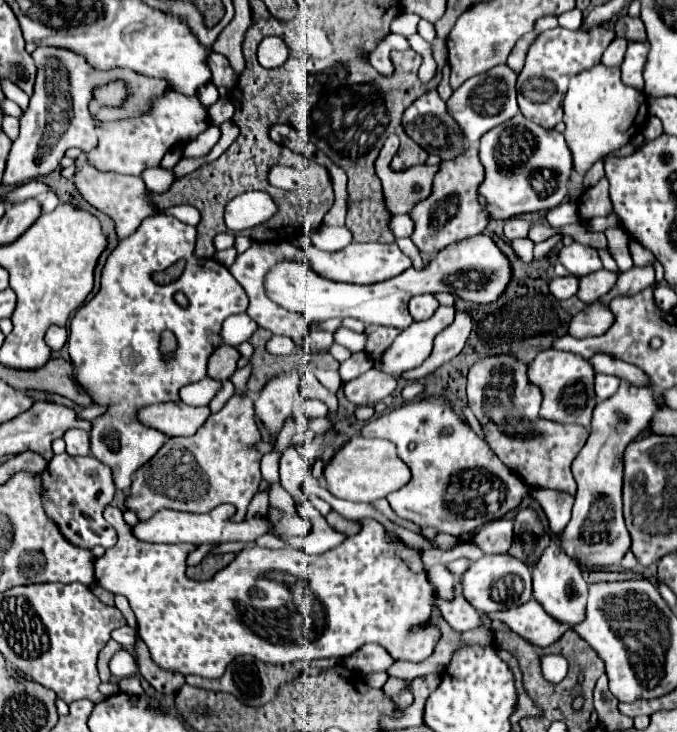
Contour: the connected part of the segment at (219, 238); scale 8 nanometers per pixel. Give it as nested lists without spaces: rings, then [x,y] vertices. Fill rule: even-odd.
[[[220,233],[214,238],[214,248],[217,251],[234,246],[235,236],[230,233]]]

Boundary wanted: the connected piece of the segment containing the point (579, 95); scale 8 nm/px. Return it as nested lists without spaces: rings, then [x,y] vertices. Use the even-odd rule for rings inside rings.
[[[598,64],[574,76],[564,96],[564,138],[572,152],[574,172],[584,176],[602,156],[626,146],[628,140],[642,130],[646,118],[648,106],[644,92],[624,86],[620,80],[620,68]]]

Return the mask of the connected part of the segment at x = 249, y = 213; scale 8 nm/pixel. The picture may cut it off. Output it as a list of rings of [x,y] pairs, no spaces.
[[[244,192],[228,202],[226,226],[230,230],[246,230],[270,220],[276,212],[276,204],[266,192]]]

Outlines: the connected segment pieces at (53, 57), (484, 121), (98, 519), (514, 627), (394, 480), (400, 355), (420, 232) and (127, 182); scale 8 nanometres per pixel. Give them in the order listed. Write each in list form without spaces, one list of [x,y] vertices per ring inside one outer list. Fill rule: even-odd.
[[[38,46],[32,52],[32,58],[38,68],[34,94],[30,96],[26,114],[20,118],[20,136],[14,140],[6,162],[6,172],[2,178],[2,184],[6,186],[26,184],[40,176],[48,176],[58,168],[60,158],[72,146],[88,154],[90,150],[94,150],[94,144],[98,144],[98,128],[102,128],[102,124],[130,116],[142,116],[142,112],[150,110],[154,98],[162,96],[168,90],[166,80],[142,76],[138,72],[130,72],[128,68],[110,68],[108,72],[98,72],[98,68],[90,68],[86,60],[82,60],[76,52],[68,52],[66,48]],[[114,78],[126,80],[126,84],[130,86],[132,96],[128,98],[126,106],[102,108],[96,116],[90,114],[88,102],[92,98],[92,88]]]
[[[500,64],[500,66],[490,68],[484,74],[472,76],[470,80],[466,80],[460,88],[456,88],[452,92],[452,96],[446,100],[446,108],[454,116],[456,124],[462,128],[462,134],[466,136],[466,140],[470,144],[478,142],[482,138],[482,134],[486,134],[490,128],[516,116],[516,112],[518,112],[516,72],[510,72],[510,68],[506,64]]]
[[[54,456],[48,468],[42,472],[42,484],[46,486],[46,510],[48,516],[58,524],[60,532],[80,548],[92,550],[96,544],[110,548],[116,544],[114,528],[102,518],[104,508],[114,498],[114,480],[110,468],[94,456]]]
[[[528,600],[526,604],[510,608],[506,612],[488,614],[488,618],[502,620],[502,624],[506,624],[512,632],[522,636],[524,640],[530,640],[530,644],[544,648],[556,642],[568,630],[568,626],[550,618],[536,600]]]
[[[354,436],[324,468],[324,480],[326,480],[326,488],[338,498],[352,502],[374,502],[408,484],[410,470],[396,456],[396,448],[392,442]]]
[[[440,306],[428,320],[414,322],[410,328],[402,330],[382,358],[374,360],[374,368],[400,378],[404,372],[420,366],[432,352],[434,336],[454,320],[454,312],[452,306]]]
[[[470,146],[458,158],[440,162],[440,170],[434,176],[432,192],[426,200],[414,204],[408,216],[414,220],[414,234],[410,236],[416,248],[424,254],[436,254],[448,244],[484,232],[490,220],[486,220],[486,208],[478,204],[478,184],[484,180],[484,168],[478,158],[478,148]]]
[[[86,156],[76,158],[74,186],[78,188],[84,200],[88,200],[94,208],[98,208],[100,212],[104,212],[114,220],[118,240],[124,240],[126,236],[130,236],[144,218],[156,214],[156,210],[150,206],[146,198],[146,186],[140,176],[118,176],[118,172],[98,172],[96,168],[90,168],[86,164]]]

